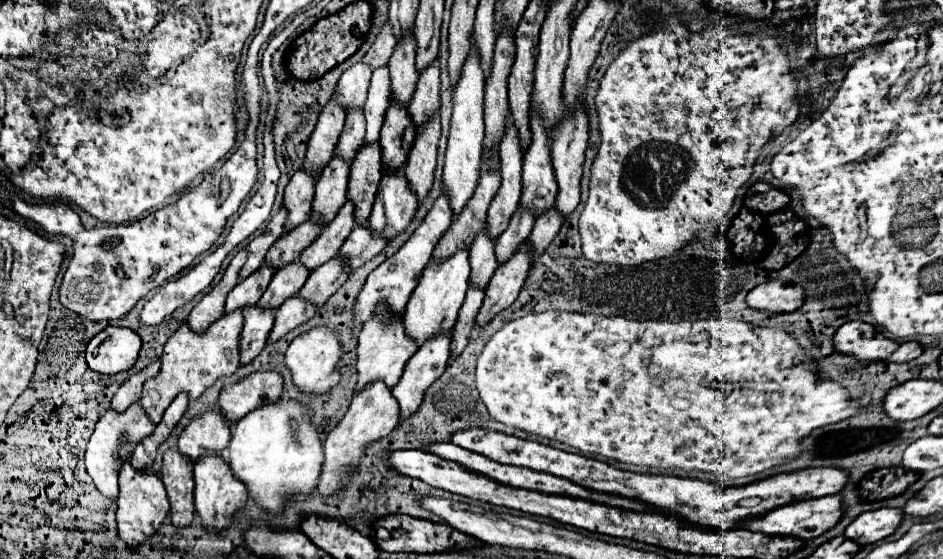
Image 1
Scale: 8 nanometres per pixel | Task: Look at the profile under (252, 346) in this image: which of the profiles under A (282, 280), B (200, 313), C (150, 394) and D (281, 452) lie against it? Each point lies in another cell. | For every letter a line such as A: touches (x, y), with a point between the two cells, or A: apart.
A: touches (263, 310)
B: apart
C: touches (239, 337)
D: apart

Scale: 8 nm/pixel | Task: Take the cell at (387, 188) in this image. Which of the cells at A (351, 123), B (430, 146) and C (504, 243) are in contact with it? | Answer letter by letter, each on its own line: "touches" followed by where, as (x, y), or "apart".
A: apart
B: touches (409, 186)
C: apart

